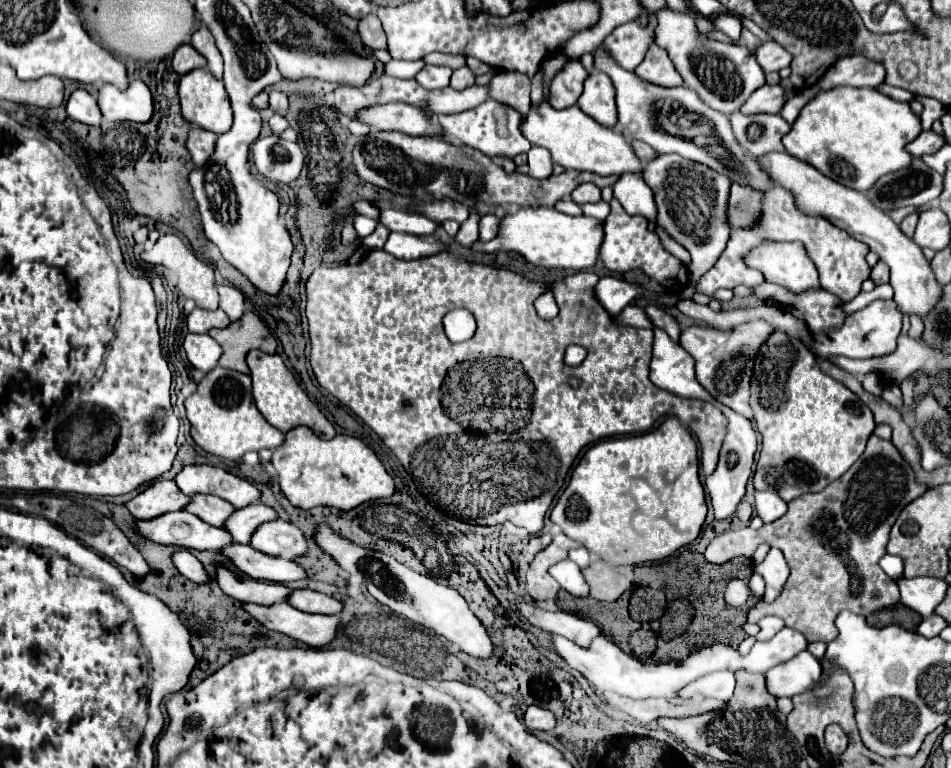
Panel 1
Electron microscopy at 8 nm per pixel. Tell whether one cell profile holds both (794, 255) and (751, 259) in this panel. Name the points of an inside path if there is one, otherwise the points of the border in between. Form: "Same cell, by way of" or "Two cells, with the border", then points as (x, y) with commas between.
Same cell, by way of (773, 260)

